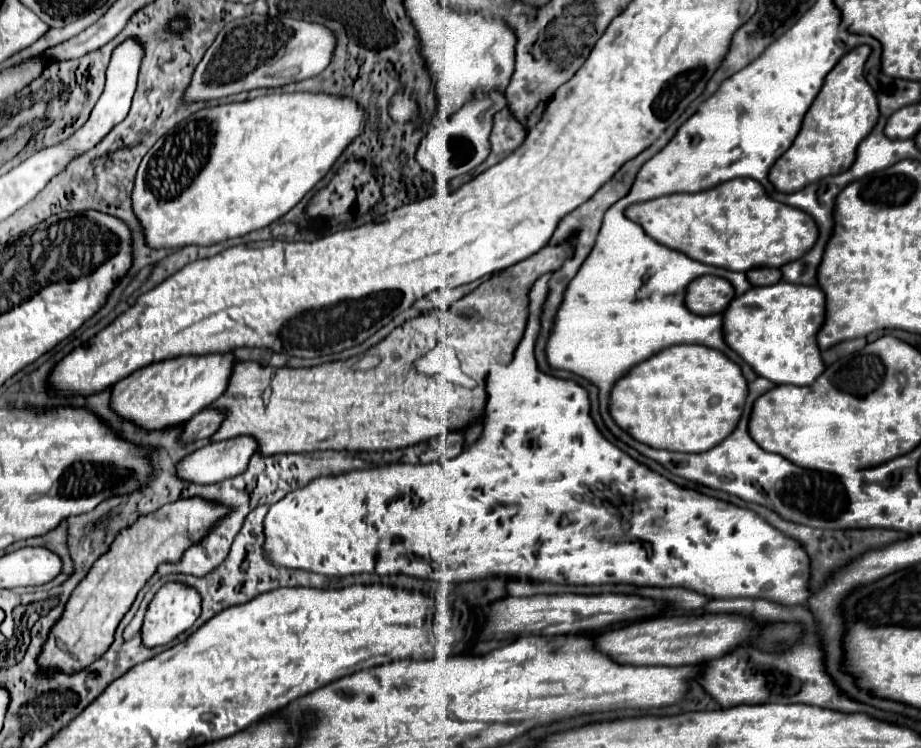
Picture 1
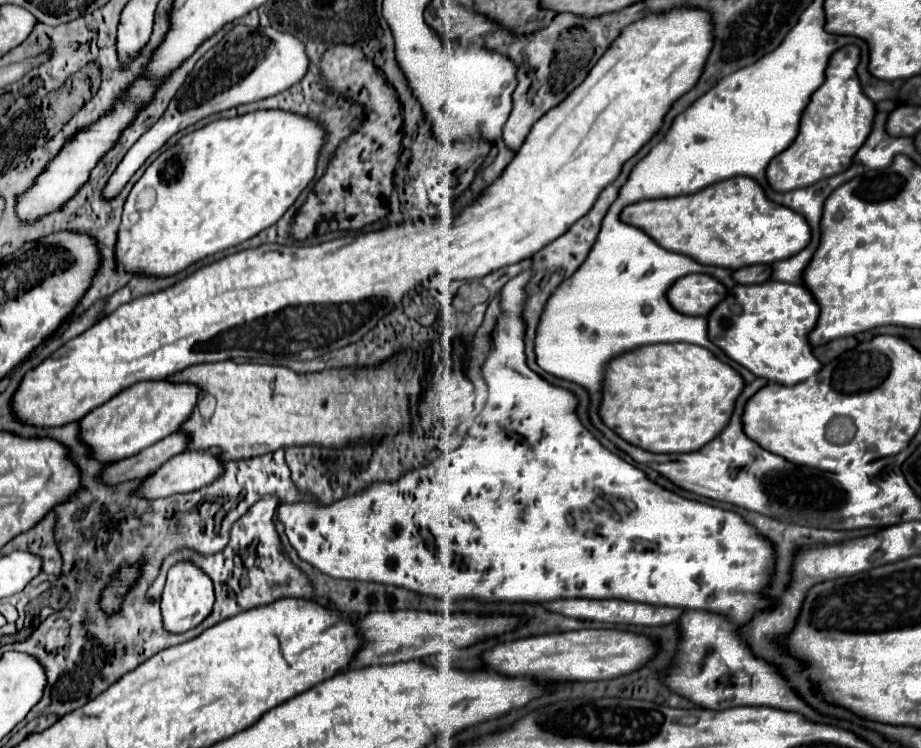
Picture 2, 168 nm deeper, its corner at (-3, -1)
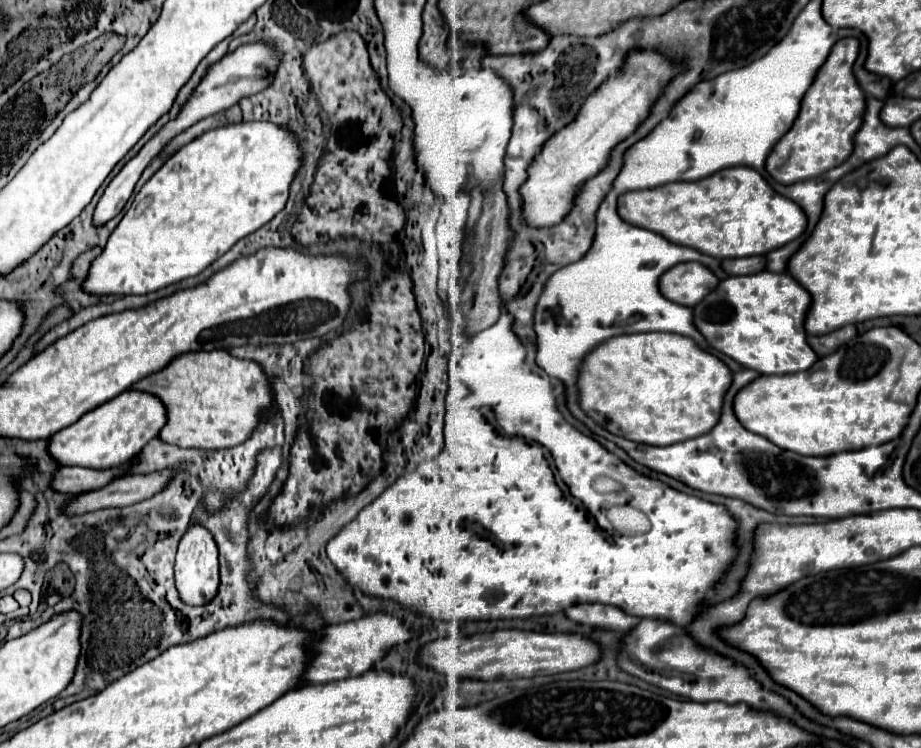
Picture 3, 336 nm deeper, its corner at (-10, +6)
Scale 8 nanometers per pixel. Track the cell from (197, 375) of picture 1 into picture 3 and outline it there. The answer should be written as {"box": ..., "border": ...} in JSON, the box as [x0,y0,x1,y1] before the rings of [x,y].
{"box":[49,391,167,469],"border":[[[123,391],[115,399],[95,407],[85,413],[79,421],[55,433],[49,443],[49,453],[61,465],[81,465],[91,469],[111,469],[127,459],[139,455],[139,451],[155,437],[159,437],[161,429],[167,423],[167,407],[157,395],[147,391]]]}

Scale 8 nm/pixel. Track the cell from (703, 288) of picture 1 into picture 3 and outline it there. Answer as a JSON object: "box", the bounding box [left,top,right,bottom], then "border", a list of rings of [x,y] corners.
{"box":[659,263,719,307],"border":[[[679,263],[659,281],[663,297],[685,307],[695,307],[695,303],[701,303],[717,285],[719,279],[701,263]]]}

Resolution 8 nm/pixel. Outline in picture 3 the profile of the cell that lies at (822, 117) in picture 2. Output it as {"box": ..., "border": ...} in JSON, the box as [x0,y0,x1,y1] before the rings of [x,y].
{"box":[767,37,867,185],"border":[[[855,37],[841,39],[831,49],[831,55],[823,63],[821,71],[817,71],[811,89],[803,97],[795,125],[767,157],[767,173],[775,181],[783,185],[793,185],[797,181],[819,177],[839,163],[845,163],[853,153],[853,135],[857,135],[859,123],[863,123],[867,107],[867,97],[853,75],[853,63],[857,55],[859,39]]]}

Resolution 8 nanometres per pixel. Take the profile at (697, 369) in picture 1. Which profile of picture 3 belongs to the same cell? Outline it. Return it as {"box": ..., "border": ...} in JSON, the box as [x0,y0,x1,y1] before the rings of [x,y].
{"box":[579,333,731,445],"border":[[[633,333],[633,335],[621,335],[615,339],[609,339],[607,343],[601,343],[599,347],[595,347],[595,351],[591,355],[587,355],[585,363],[583,363],[583,375],[579,377],[579,391],[581,391],[581,409],[597,423],[605,425],[611,433],[621,435],[625,439],[637,441],[637,443],[647,443],[647,445],[673,445],[679,441],[687,441],[687,439],[695,439],[699,435],[705,435],[707,431],[711,431],[715,427],[715,423],[721,417],[721,407],[723,407],[723,399],[727,389],[731,387],[731,369],[715,355],[703,351],[691,337],[683,337],[677,333]]]}

